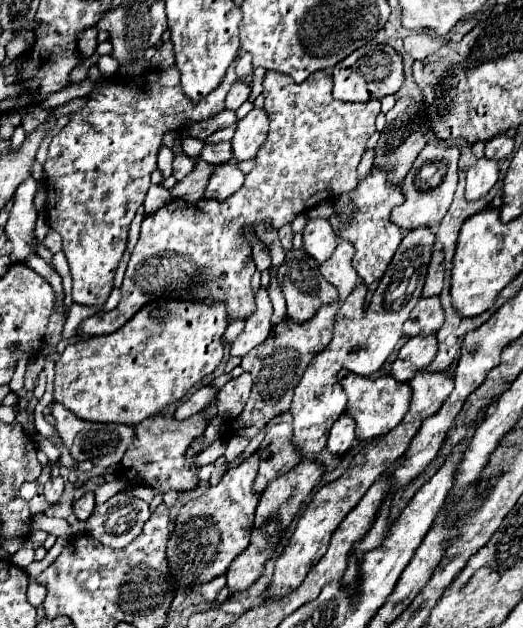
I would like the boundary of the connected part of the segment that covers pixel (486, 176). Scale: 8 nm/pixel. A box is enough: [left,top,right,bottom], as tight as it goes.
[465,159,499,201]

